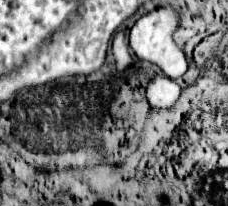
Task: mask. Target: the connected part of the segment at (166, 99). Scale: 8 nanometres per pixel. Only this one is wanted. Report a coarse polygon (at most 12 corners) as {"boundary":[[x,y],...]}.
{"boundary":[[171,78],[149,82],[147,100],[157,110],[171,110],[181,88]]}

